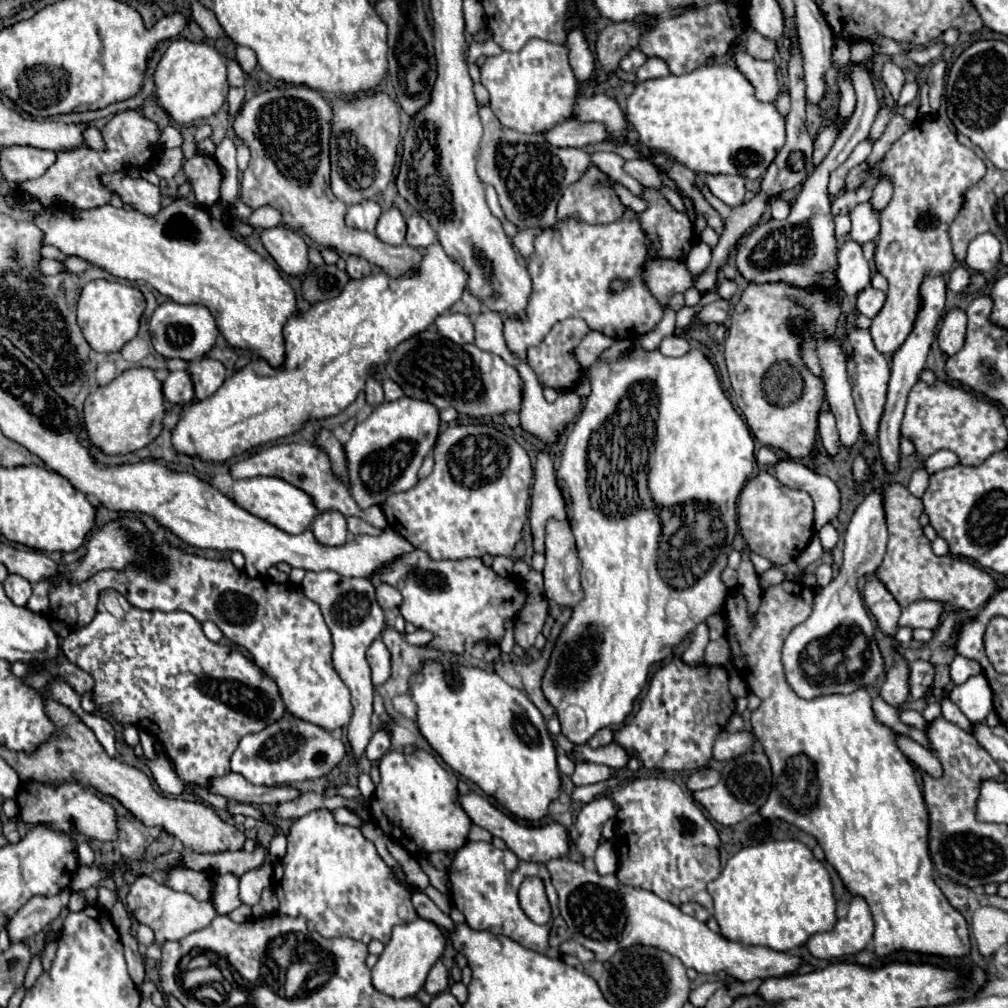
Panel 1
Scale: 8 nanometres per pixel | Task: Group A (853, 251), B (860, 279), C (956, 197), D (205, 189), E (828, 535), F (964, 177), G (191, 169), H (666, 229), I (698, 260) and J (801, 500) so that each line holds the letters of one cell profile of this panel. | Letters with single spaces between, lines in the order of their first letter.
A B
C F
D G
E
H
I
J

